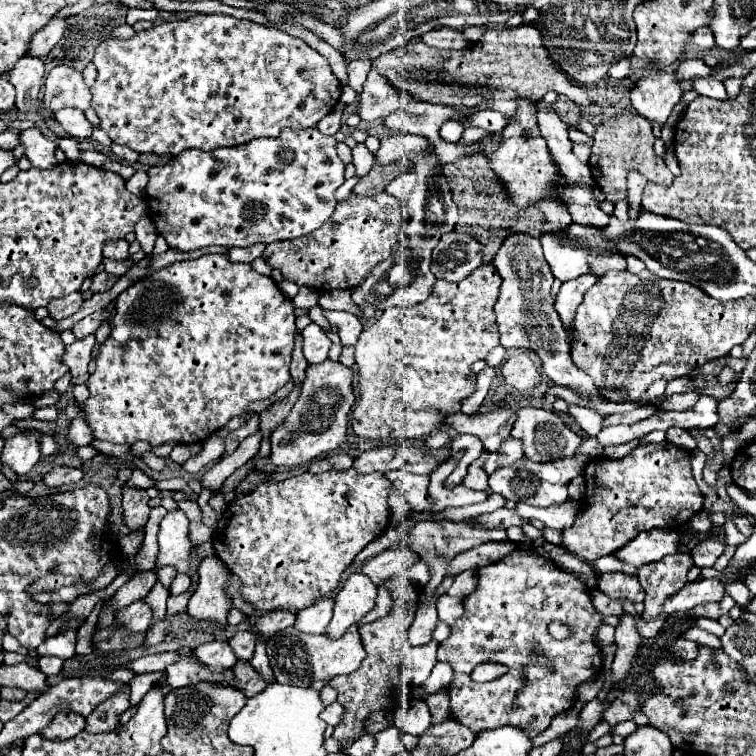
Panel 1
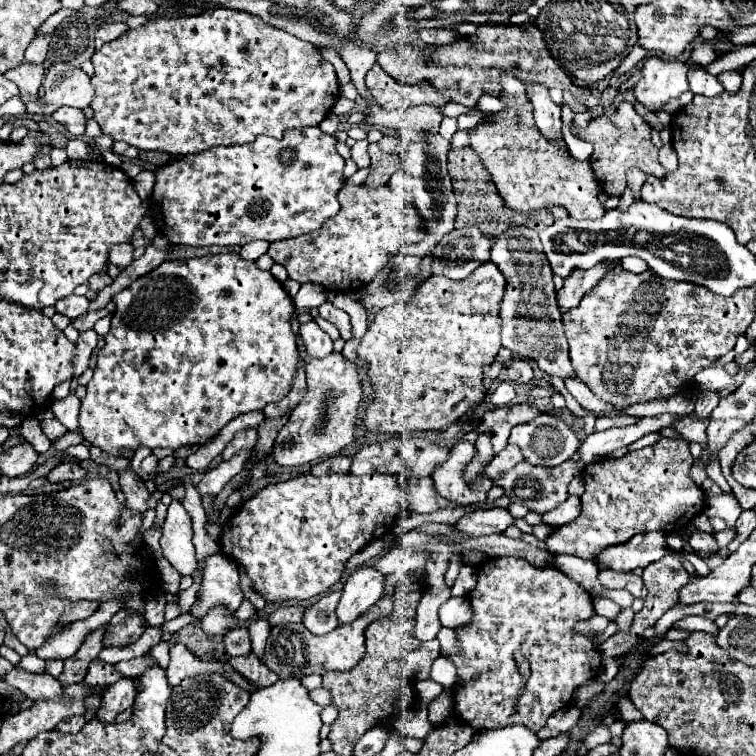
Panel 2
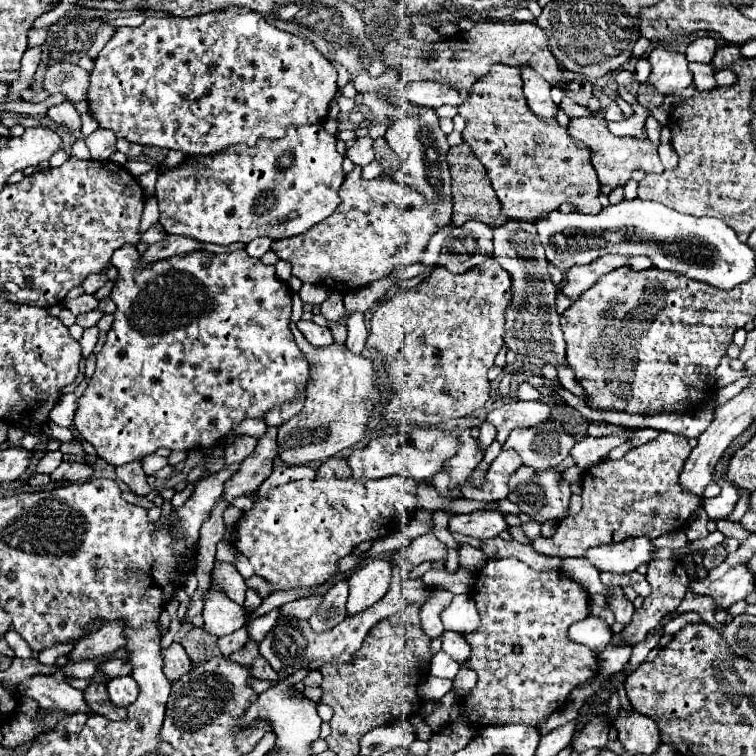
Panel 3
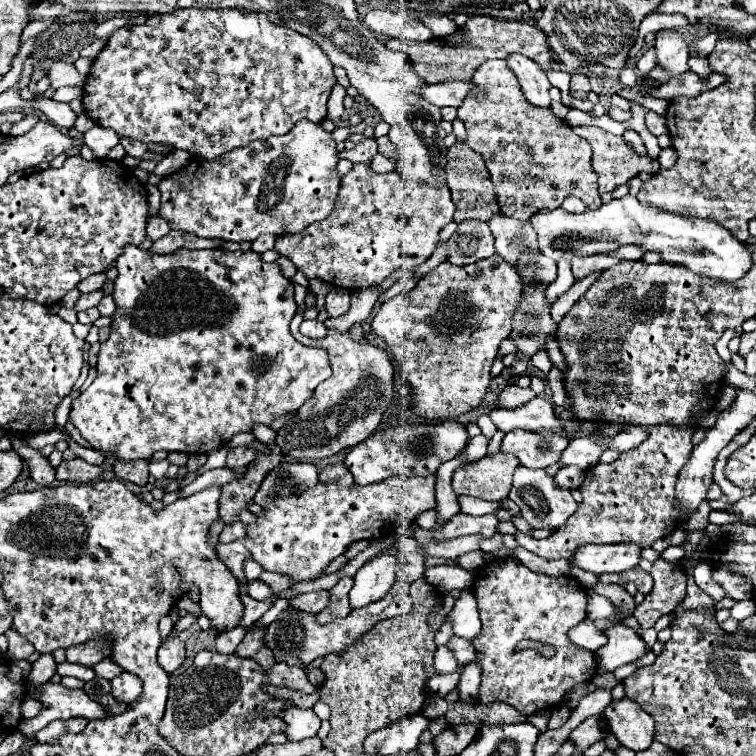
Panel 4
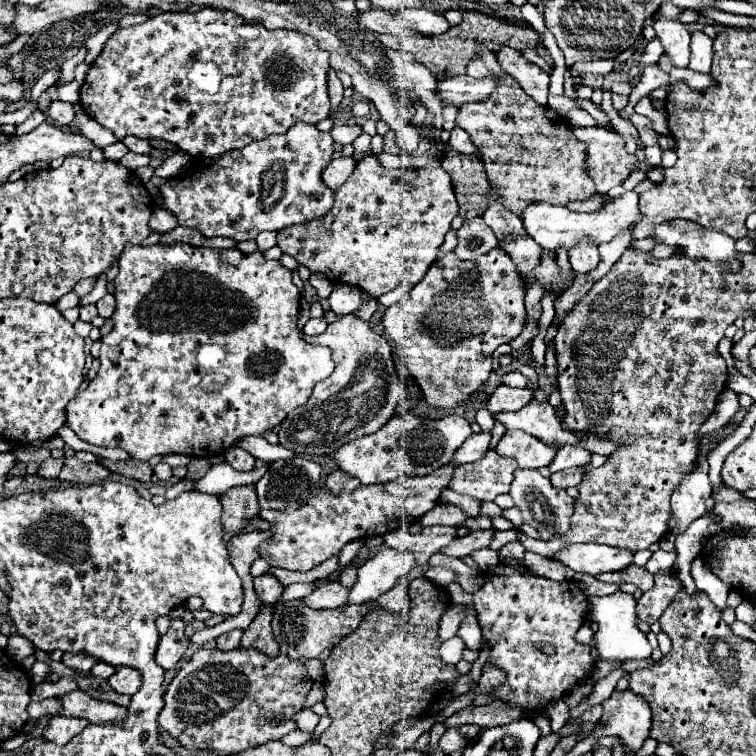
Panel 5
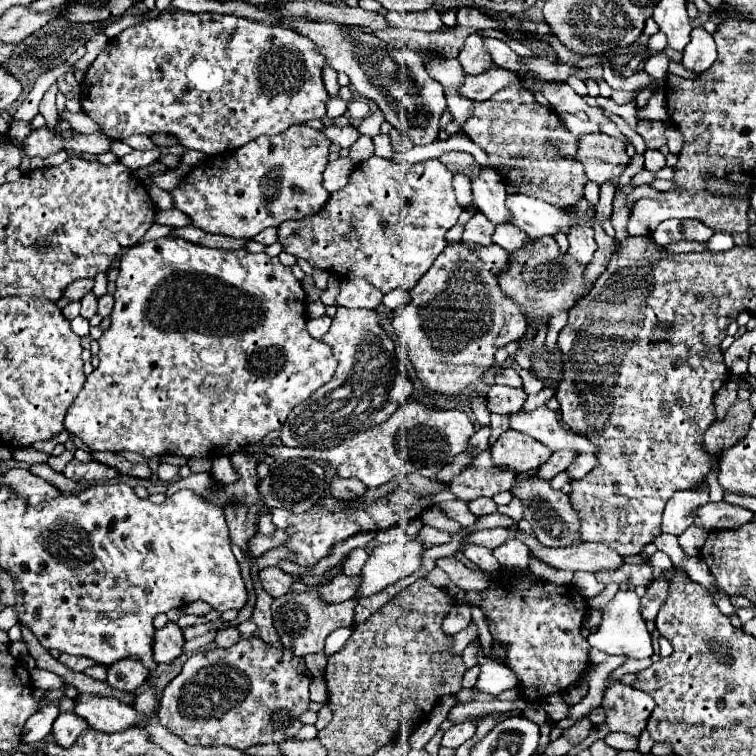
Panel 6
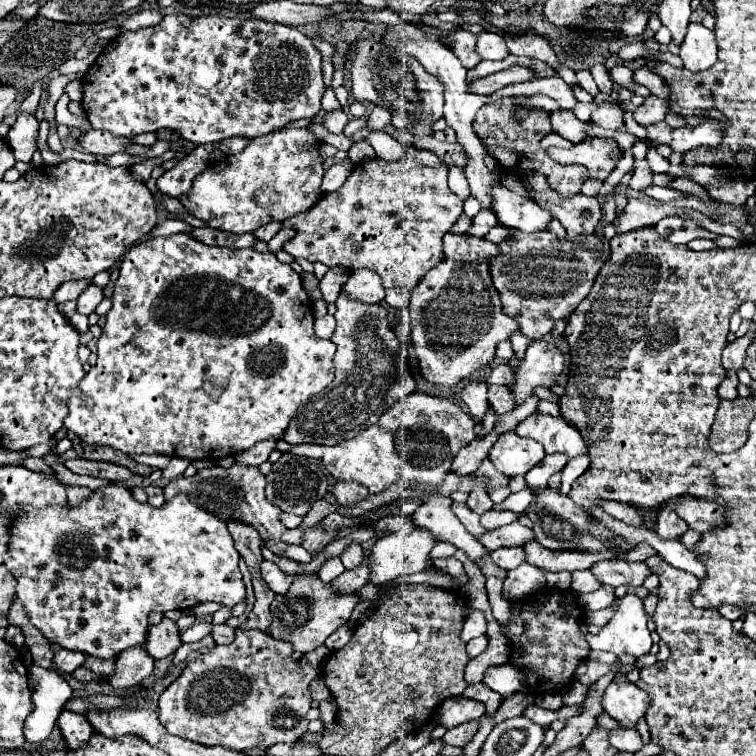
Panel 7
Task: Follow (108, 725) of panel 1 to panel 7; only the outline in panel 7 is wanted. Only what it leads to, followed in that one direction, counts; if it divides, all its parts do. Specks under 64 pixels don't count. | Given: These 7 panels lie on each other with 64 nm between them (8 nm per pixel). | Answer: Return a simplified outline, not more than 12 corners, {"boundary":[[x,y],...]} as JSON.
{"boundary":[[126,648],[108,676],[114,688],[140,684],[154,670],[146,648]]}

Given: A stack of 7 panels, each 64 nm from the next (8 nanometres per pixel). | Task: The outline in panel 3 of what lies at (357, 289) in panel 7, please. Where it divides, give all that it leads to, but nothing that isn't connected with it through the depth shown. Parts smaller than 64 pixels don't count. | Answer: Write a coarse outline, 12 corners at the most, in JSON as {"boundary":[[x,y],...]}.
{"boundary":[[332,292],[322,302],[326,320],[344,316],[344,298]]}

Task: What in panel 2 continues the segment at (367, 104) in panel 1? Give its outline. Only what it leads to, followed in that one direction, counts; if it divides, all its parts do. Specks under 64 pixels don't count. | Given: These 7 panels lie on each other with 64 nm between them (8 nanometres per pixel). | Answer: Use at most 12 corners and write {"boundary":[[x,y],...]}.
{"boundary":[[374,64],[366,74],[372,98],[388,110],[444,106],[432,84],[400,84]]}

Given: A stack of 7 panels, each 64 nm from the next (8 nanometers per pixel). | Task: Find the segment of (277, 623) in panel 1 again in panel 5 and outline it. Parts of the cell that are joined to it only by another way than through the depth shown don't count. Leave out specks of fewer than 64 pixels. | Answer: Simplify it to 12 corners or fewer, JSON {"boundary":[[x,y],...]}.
{"boundary":[[340,582],[316,588],[304,602],[312,608],[338,608],[350,588]]}

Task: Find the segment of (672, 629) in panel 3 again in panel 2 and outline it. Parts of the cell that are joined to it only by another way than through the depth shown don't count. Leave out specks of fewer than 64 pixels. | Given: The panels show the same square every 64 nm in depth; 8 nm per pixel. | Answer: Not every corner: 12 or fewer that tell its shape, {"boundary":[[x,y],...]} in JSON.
{"boundary":[[691,615],[674,623],[672,628],[687,631],[720,631],[715,622]]}

